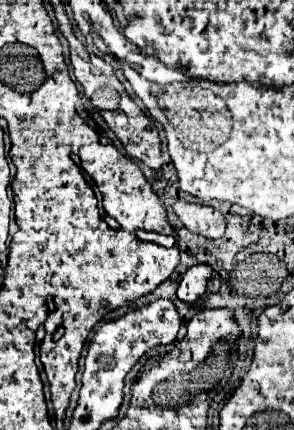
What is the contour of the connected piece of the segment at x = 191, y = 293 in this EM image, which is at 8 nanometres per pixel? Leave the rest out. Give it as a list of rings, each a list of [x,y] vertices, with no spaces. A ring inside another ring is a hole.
[[[206,263],[192,265],[184,273],[184,277],[178,285],[178,299],[188,301],[188,303],[198,303],[204,297],[212,275],[214,275],[214,269],[210,265],[206,265]]]

